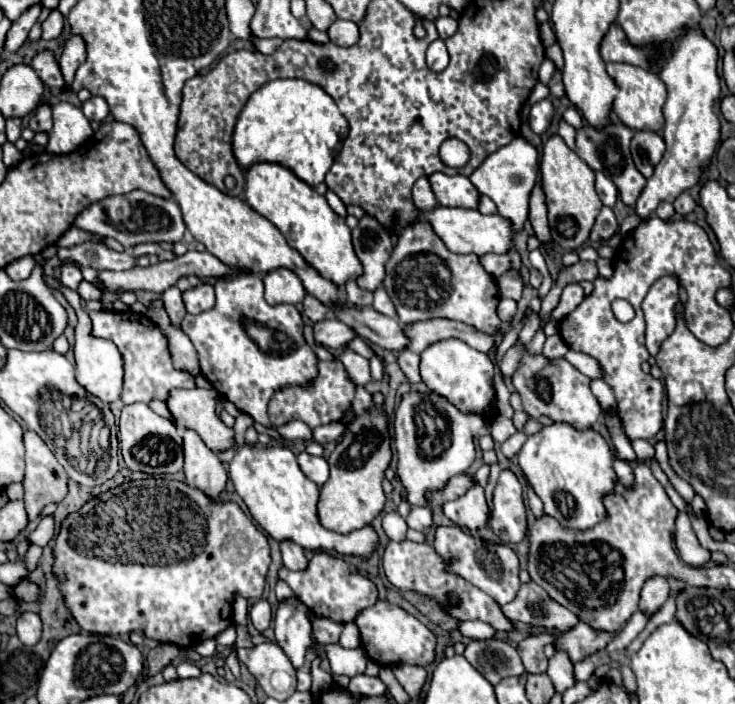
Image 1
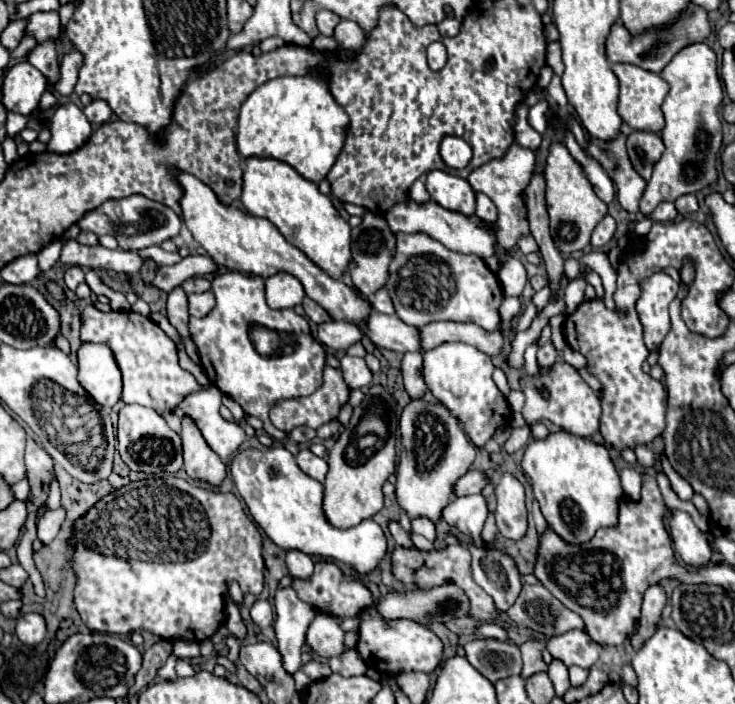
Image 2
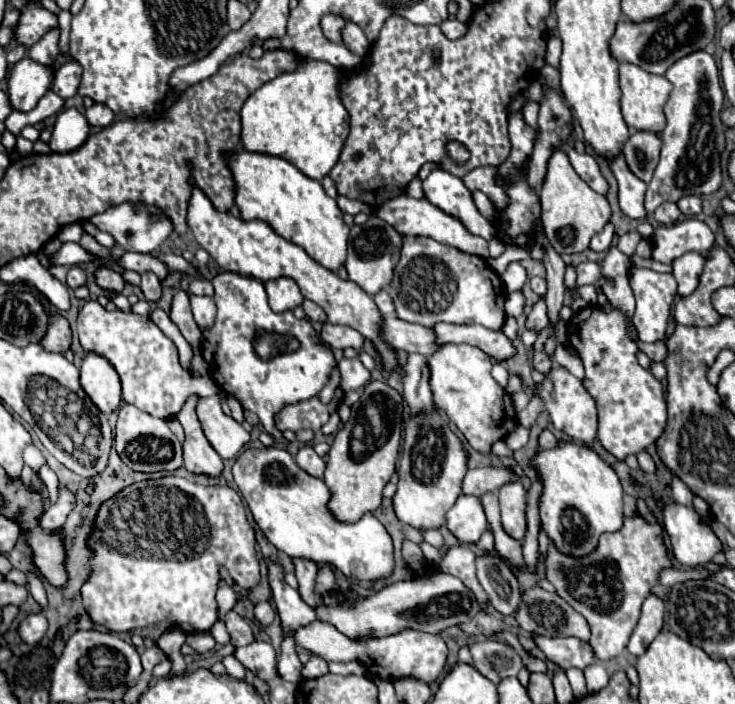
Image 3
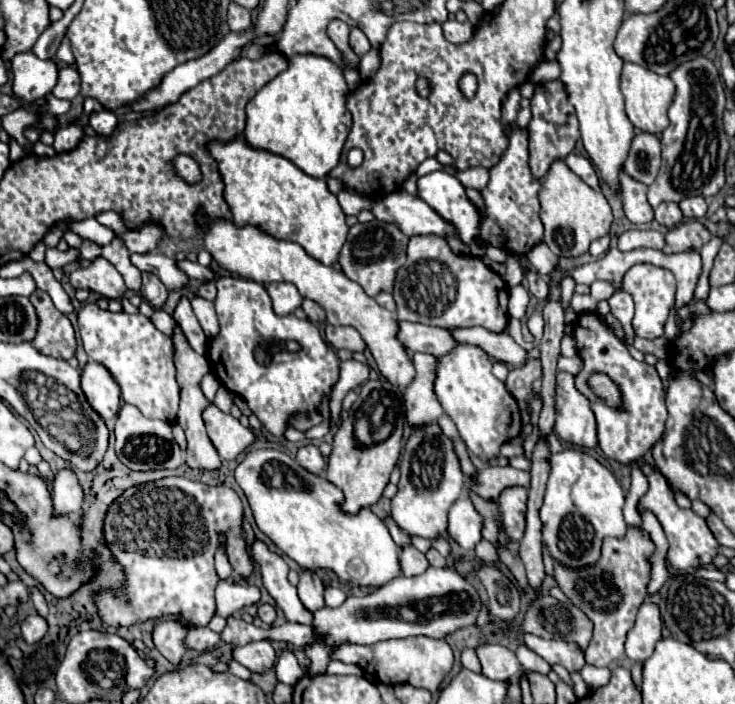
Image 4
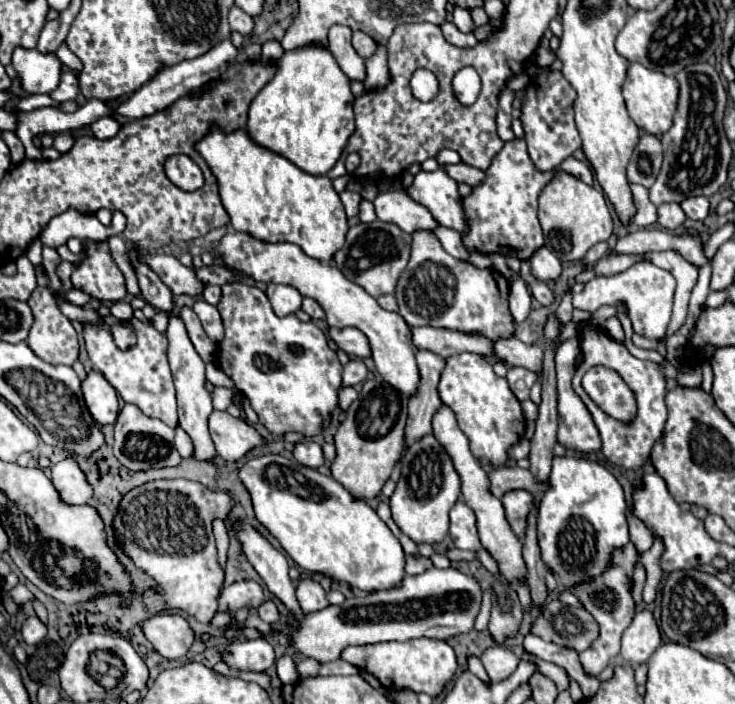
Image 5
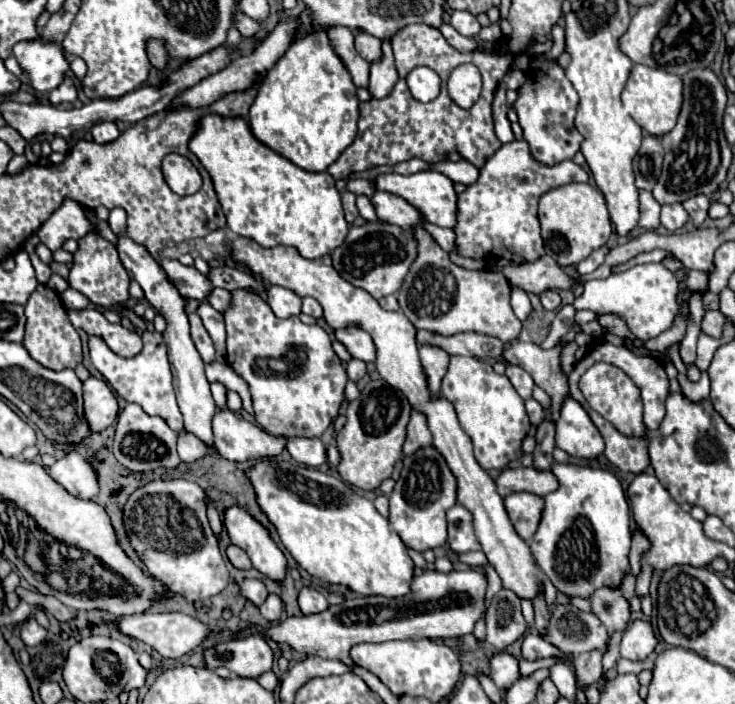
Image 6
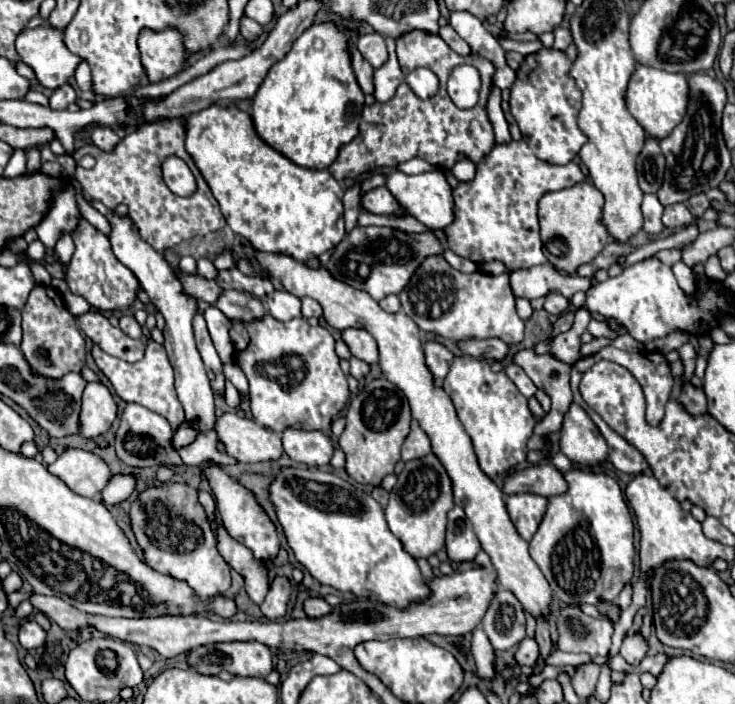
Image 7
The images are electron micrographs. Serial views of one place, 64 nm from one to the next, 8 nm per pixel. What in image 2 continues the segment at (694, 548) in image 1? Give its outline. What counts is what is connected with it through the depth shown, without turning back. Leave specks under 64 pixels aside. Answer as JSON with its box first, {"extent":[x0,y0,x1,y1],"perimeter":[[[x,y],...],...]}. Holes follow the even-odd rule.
{"extent":[668,510,714,566],"perimeter":[[[674,510],[668,518],[668,528],[674,542],[674,552],[682,558],[684,564],[704,566],[710,562],[714,552],[710,546],[710,536],[704,536],[704,532],[696,528],[688,512]]]}

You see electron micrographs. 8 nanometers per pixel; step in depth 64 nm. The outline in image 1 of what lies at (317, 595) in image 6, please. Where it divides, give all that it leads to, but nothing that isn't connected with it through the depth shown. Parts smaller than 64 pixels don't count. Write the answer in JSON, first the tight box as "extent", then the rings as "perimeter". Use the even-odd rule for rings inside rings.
{"extent":[280,542,308,570],"perimeter":[[[280,542],[282,548],[282,556],[284,556],[284,566],[288,570],[304,570],[308,568],[308,558],[304,554],[304,550],[294,544],[294,542]]]}

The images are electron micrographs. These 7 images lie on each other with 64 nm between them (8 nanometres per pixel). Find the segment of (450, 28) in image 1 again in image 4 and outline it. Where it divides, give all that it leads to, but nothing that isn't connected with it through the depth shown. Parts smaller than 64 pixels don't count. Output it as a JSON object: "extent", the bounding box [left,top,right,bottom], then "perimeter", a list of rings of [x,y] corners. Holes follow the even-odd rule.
{"extent":[442,20,474,44],"perimeter":[[[446,20],[442,24],[442,30],[444,30],[446,40],[454,42],[454,44],[464,44],[464,42],[472,40],[472,34],[474,34],[474,26],[470,22],[460,24],[456,20]]]}

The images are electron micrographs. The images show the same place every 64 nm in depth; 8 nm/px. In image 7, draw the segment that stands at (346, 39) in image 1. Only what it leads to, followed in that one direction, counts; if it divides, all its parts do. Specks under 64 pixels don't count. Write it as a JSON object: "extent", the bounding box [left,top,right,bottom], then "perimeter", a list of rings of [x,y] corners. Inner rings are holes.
{"extent":[356,34,388,68],"perimeter":[[[362,34],[356,40],[356,46],[360,50],[360,54],[374,66],[380,68],[382,64],[386,64],[388,60],[388,50],[384,44],[384,36],[380,34]]]}

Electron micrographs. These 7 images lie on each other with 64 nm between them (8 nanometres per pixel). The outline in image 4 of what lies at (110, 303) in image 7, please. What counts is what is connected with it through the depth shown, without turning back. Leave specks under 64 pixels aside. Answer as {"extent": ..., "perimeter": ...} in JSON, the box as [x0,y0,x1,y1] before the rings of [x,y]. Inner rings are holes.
{"extent":[70,256,126,300],"perimeter":[[[102,256],[94,258],[90,262],[90,266],[86,268],[78,268],[70,274],[70,284],[74,288],[84,288],[84,290],[92,290],[96,294],[100,294],[102,298],[108,300],[120,300],[126,292],[122,274]]]}

